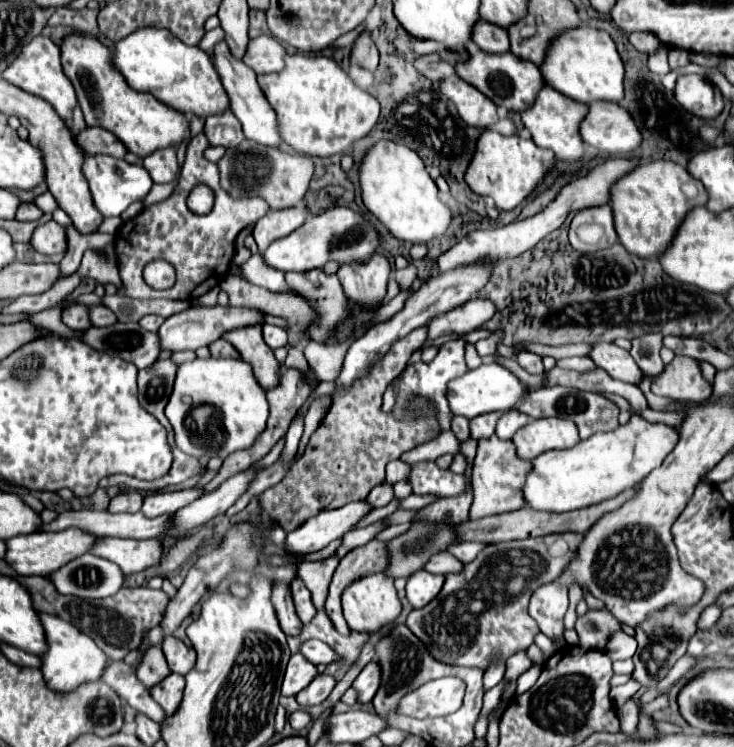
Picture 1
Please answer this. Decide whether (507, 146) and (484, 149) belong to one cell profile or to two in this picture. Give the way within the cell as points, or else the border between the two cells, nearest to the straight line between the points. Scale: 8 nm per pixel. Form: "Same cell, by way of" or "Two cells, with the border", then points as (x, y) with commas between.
Same cell, by way of (496, 150)

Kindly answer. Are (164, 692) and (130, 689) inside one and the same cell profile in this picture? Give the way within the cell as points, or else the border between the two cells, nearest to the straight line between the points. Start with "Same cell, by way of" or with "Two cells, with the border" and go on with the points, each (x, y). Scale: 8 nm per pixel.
Two cells, with the border (150, 690), (150, 694), (153, 696), (153, 699), (156, 700), (156, 702), (163, 708), (163, 711), (165, 711), (165, 713), (168, 715), (168, 718)

